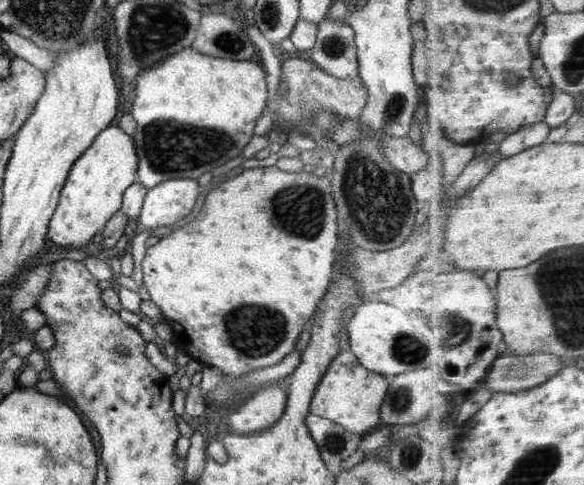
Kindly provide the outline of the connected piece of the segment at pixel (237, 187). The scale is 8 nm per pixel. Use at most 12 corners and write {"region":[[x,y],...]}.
{"region":[[245,169],[147,247],[191,360],[281,362],[332,283],[328,175]]}

